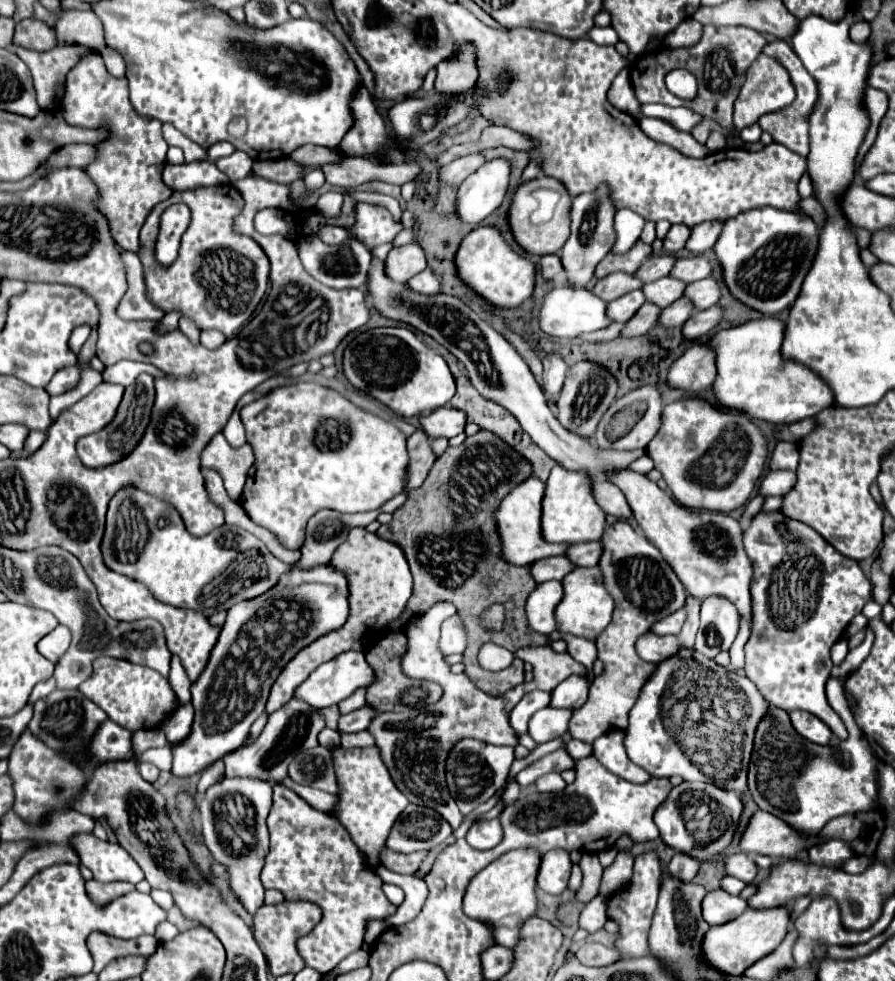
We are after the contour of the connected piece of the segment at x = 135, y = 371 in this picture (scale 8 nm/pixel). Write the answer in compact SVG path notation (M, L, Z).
M120 361L116 365L110 365L102 371L102 375L104 375L104 381L108 381L108 383L120 383L120 385L128 387L142 371L150 373L154 377L172 377L154 365L144 365L144 363L136 363L136 361Z

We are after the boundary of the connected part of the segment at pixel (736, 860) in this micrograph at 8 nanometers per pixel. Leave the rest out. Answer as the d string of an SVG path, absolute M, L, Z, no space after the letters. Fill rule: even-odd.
M746 853L726 855L724 857L724 867L726 867L728 875L732 875L736 879L742 879L744 883L752 883L754 877L756 877L756 865L754 865L752 857L746 855Z

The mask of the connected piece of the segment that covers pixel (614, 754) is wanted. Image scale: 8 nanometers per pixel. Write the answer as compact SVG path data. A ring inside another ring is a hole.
M610 731L602 737L598 737L594 741L594 757L612 773L616 773L618 777L626 779L626 781L634 781L634 783L644 783L650 779L650 775L640 769L638 765L634 765L626 751L624 751L624 733L622 731Z

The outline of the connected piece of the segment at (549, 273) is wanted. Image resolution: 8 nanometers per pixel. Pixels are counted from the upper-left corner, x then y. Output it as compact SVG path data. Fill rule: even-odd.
M544 255L540 261L540 275L544 281L552 281L562 271L562 263L556 255Z

